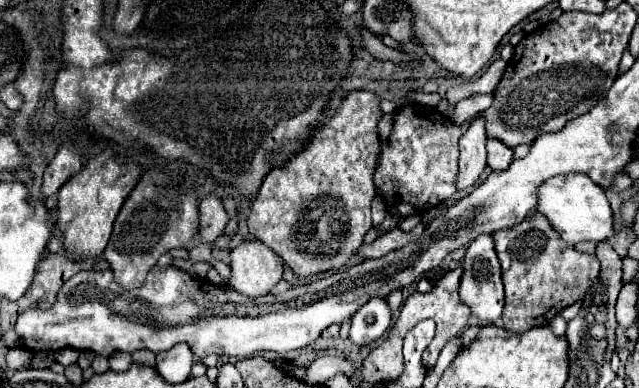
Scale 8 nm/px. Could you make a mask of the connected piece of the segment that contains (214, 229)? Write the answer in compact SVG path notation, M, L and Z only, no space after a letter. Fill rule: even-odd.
M216 197L202 199L198 211L200 211L200 229L198 229L200 241L212 243L224 231L228 223L228 213L222 207L222 201L218 201Z

